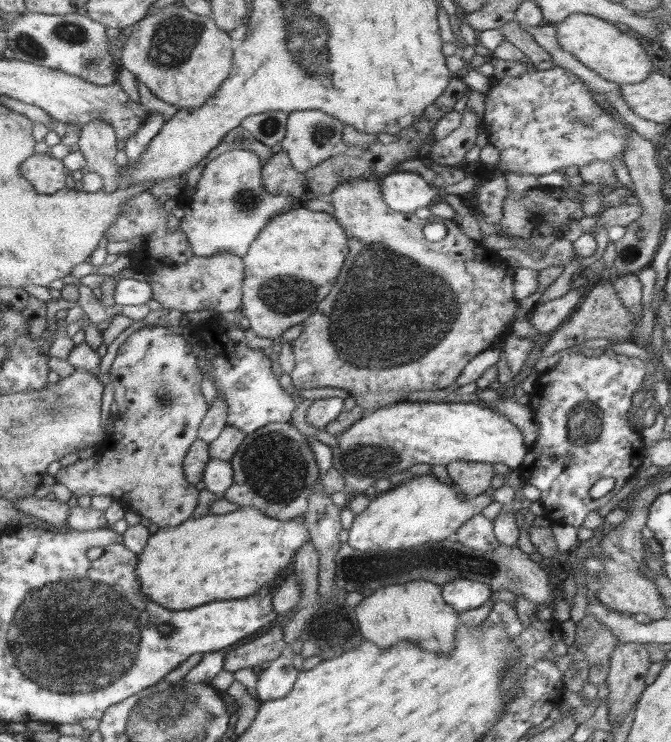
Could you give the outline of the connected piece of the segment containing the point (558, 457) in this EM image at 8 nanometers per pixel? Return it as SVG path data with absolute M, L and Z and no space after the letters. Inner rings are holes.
M612 349L598 357L587 357L580 352L564 354L550 369L539 374L529 395L529 408L538 420L538 437L526 451L524 461L518 468L520 479L528 486L536 486L541 492L539 503L544 516L560 526L582 528L586 516L617 494L646 465L645 446L640 430L628 422L628 410L632 407L632 396L646 378L644 361L638 357L617 354ZM613 478L613 490L604 498L590 497L590 488L600 479Z

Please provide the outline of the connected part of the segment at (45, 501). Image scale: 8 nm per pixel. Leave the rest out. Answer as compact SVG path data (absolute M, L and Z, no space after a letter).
M32 494L26 498L18 498L14 505L16 505L16 509L38 517L41 521L51 525L66 525L68 514L70 514L70 507L67 503L52 496L39 499Z

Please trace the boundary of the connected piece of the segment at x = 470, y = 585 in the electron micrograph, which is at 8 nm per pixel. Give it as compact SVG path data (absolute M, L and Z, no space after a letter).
M467 578L455 579L442 586L442 598L458 614L482 606L491 598L491 594L488 584Z

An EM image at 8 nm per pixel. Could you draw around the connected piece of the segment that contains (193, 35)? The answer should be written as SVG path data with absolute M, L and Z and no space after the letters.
M180 4L160 8L158 12L148 12L142 20L132 24L132 34L117 56L120 68L126 68L150 89L162 102L176 106L177 110L200 108L206 100L220 88L232 70L233 49L236 45L229 33L220 30L215 20L190 12Z

